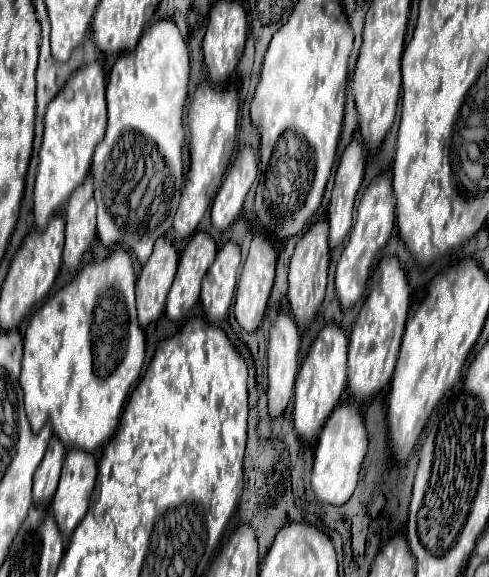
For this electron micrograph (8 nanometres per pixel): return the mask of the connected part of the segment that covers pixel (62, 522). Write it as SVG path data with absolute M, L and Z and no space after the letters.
M68 450L60 484L52 500L52 514L60 532L68 540L84 518L96 484L96 458L84 450Z

